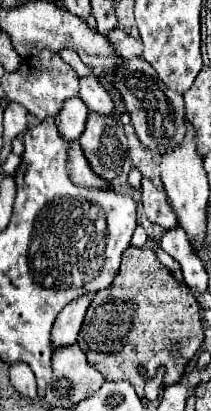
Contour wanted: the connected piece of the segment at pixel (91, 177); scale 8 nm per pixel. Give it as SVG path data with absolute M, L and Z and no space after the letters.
M78 142L70 144L70 160L68 160L68 168L70 168L70 176L76 184L86 186L86 188L110 188L108 182L100 180L88 166Z

